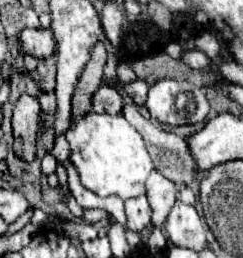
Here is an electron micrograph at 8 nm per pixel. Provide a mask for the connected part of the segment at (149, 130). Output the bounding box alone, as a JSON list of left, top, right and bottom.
[121,103,195,183]

